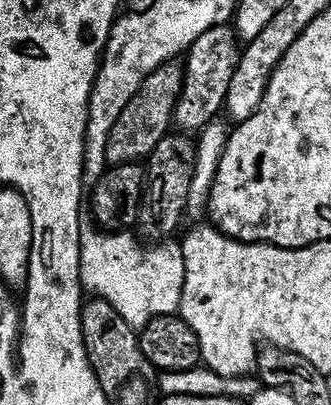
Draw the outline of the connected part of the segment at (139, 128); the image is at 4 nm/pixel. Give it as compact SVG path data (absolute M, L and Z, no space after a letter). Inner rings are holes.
M178 60L166 61L139 84L138 91L133 95L133 99L129 99L129 103L125 103L121 115L117 115L117 123L113 123L107 136L105 155L108 166L134 165L142 162L169 133L175 119L177 99L183 86L183 68Z

